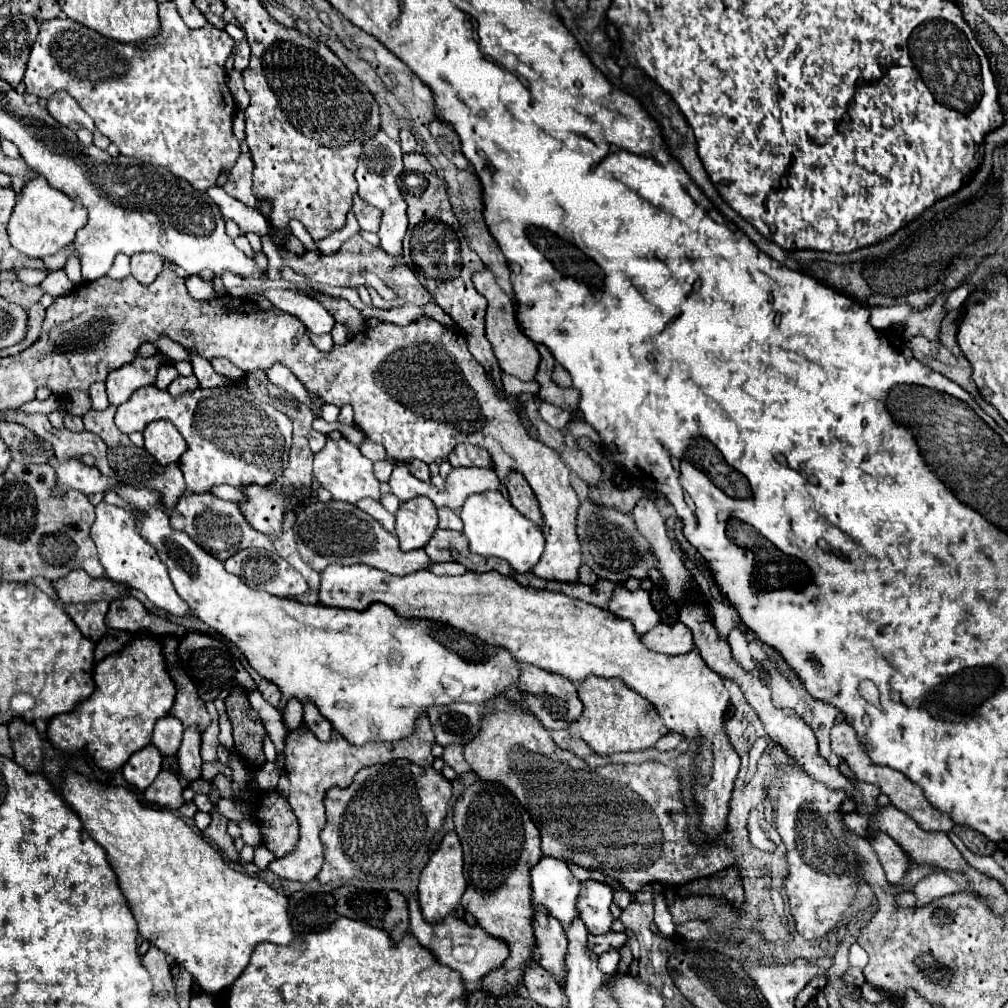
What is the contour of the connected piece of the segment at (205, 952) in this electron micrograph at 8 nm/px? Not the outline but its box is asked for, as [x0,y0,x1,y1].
[60,756,292,994]

